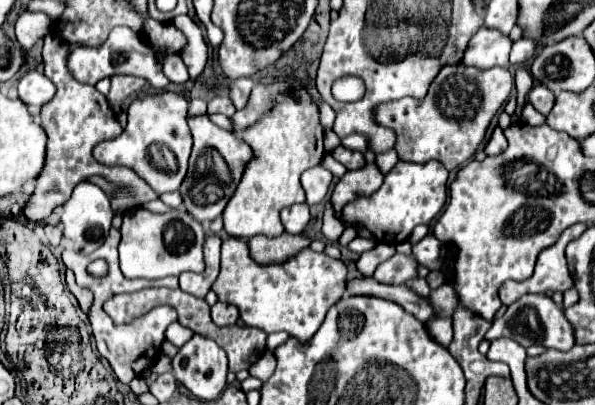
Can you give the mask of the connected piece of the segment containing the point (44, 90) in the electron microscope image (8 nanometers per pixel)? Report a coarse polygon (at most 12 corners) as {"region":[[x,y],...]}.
{"region":[[39,71],[19,79],[19,99],[39,111],[55,85]]}

